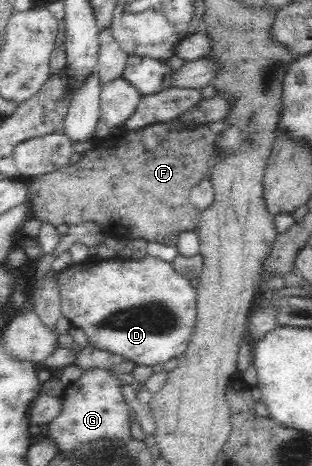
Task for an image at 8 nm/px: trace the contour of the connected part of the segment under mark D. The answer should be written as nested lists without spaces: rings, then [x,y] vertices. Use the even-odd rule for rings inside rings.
[[[147,255],[138,260],[101,259],[99,263],[88,258],[80,264],[55,271],[54,286],[61,299],[61,315],[71,326],[84,332],[88,344],[97,350],[123,355],[139,366],[155,366],[181,356],[187,348],[197,314],[197,294],[189,280],[179,276],[170,262]]]

